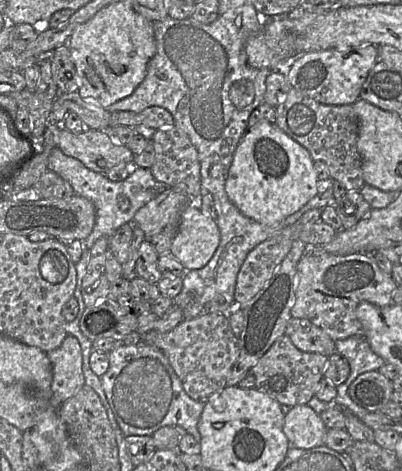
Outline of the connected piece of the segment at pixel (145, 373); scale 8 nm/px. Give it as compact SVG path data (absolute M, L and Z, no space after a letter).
M120 343L109 352L109 368L101 376L101 384L114 417L127 436L151 436L163 426L181 426L191 434L200 448L198 422L204 403L190 398L158 348L147 343Z

